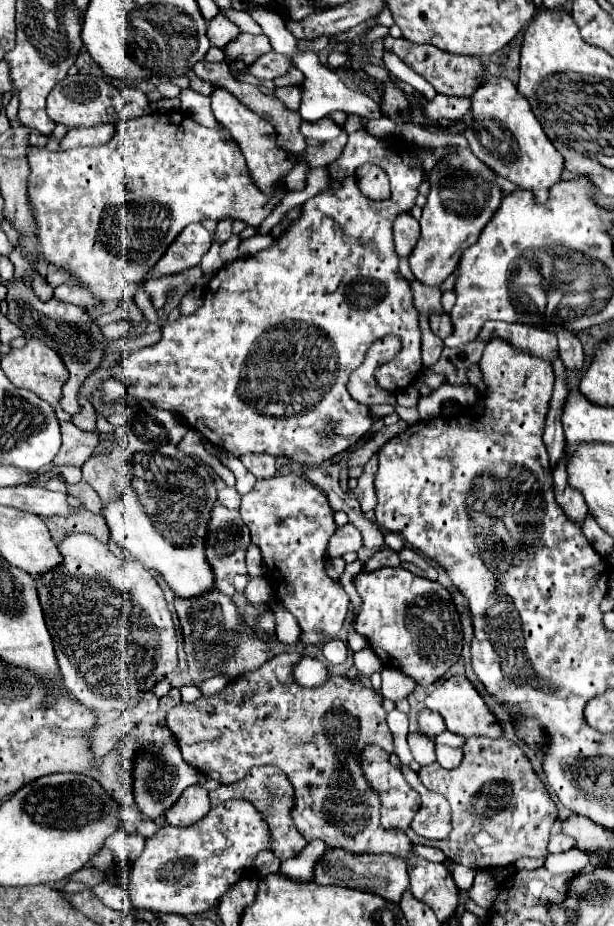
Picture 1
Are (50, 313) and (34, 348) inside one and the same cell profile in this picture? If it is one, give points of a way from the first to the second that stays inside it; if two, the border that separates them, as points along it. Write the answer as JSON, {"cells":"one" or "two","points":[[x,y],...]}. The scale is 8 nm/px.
{"cells":"two","points":[[31,337],[41,339],[41,341],[46,343],[46,346],[52,347],[57,351],[68,371]]}

